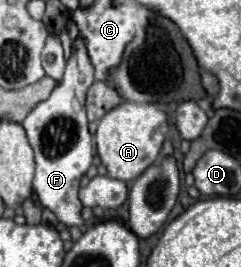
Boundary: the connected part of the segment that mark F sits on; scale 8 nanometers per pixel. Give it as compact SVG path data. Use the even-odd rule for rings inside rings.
M78 36L72 44L72 56L66 62L66 72L62 80L58 82L50 98L40 102L22 122L26 138L36 156L34 192L40 204L52 210L66 228L76 226L82 232L86 230L86 222L82 220L80 214L82 202L78 200L78 188L80 188L80 178L86 174L94 158L92 136L88 132L88 120L84 108L86 90L92 86L92 82L94 82L94 66L90 64L86 52L86 40Z

